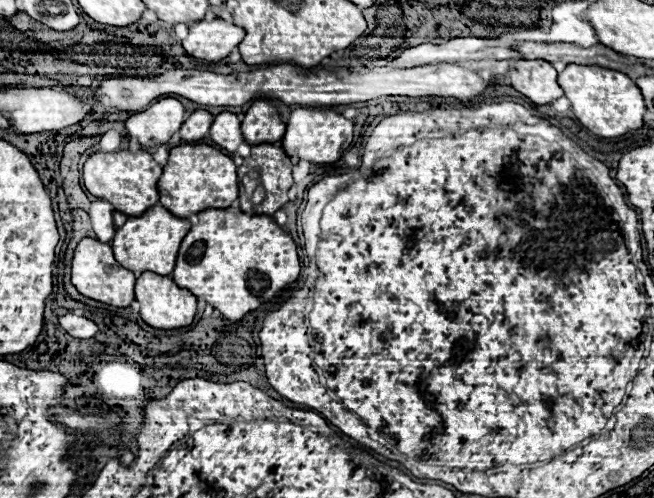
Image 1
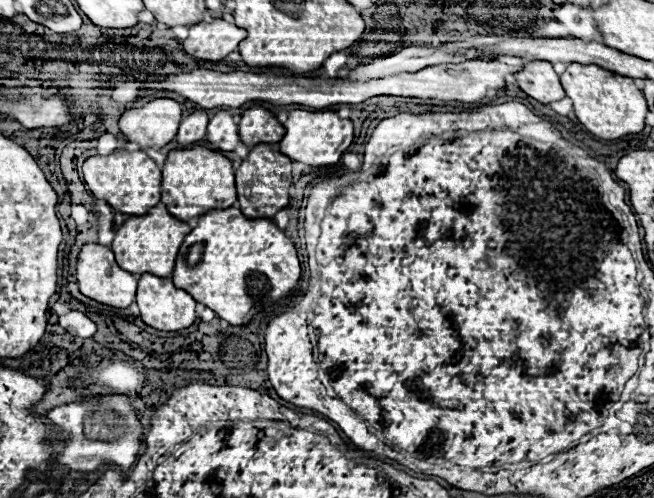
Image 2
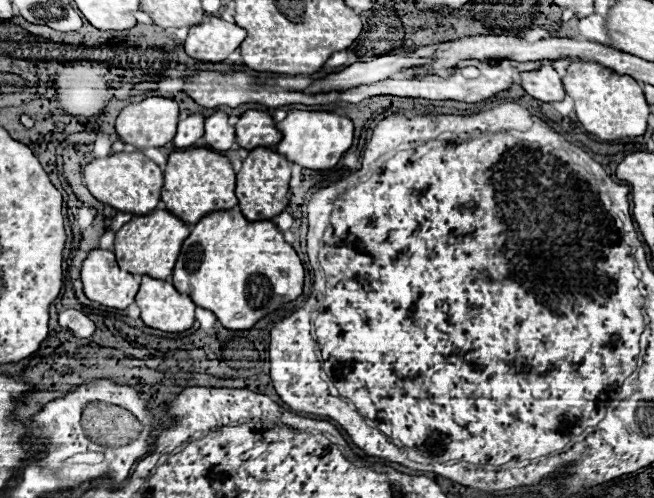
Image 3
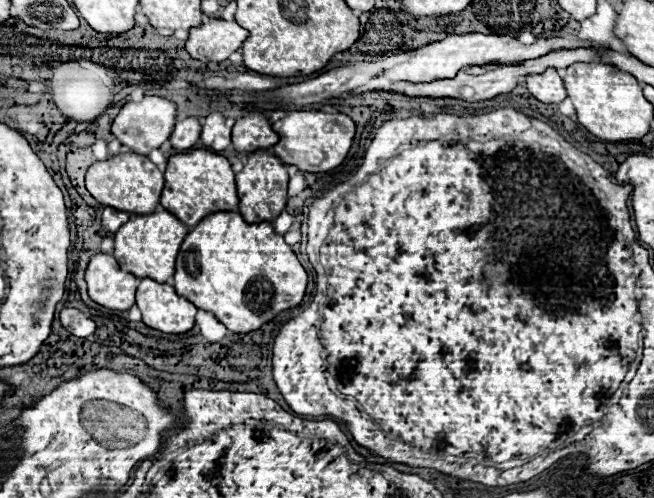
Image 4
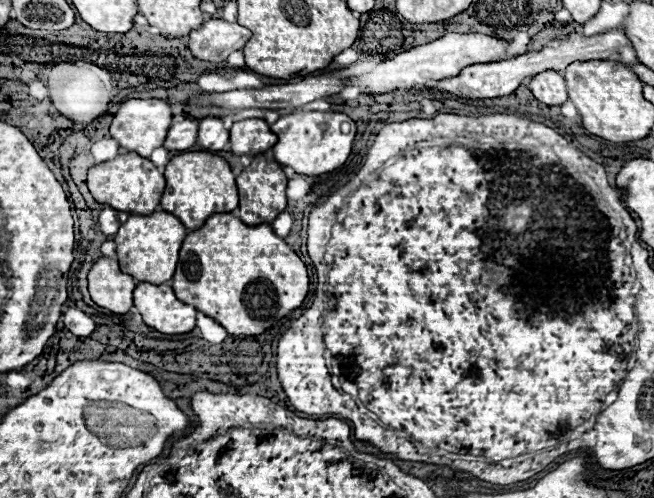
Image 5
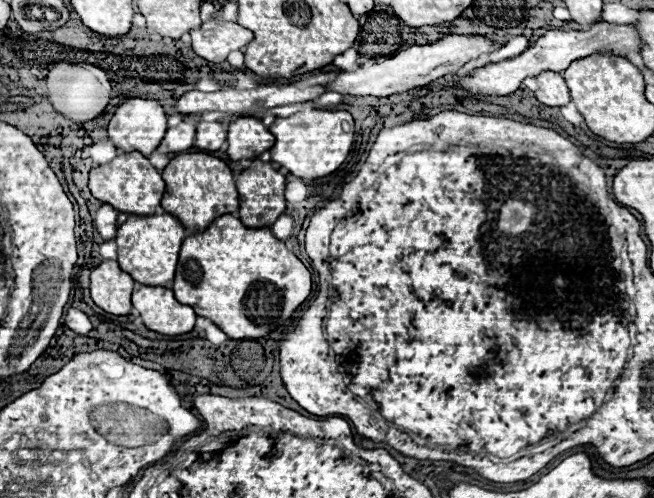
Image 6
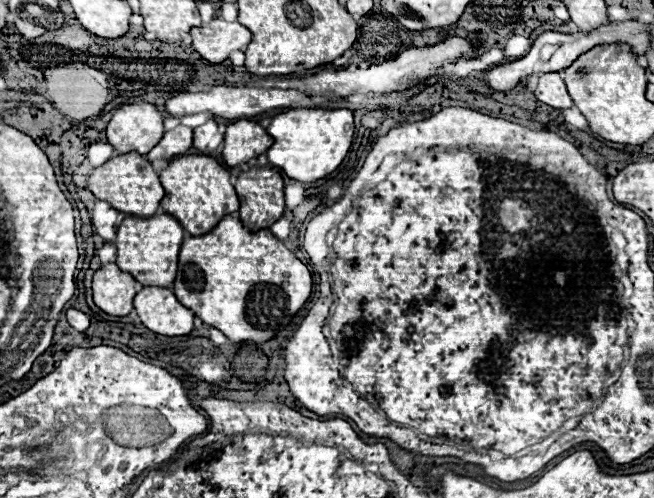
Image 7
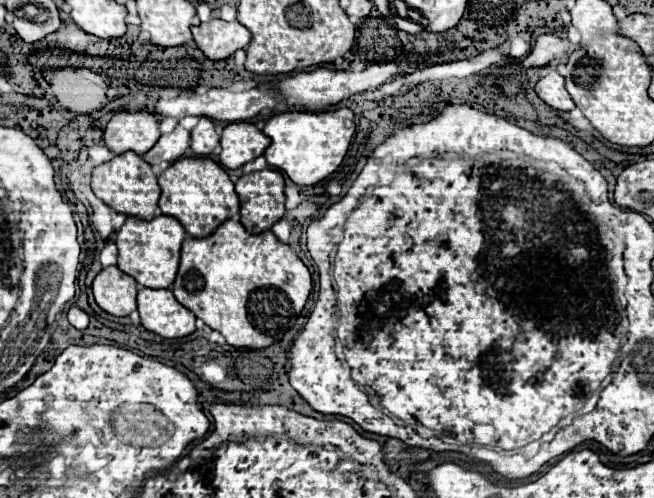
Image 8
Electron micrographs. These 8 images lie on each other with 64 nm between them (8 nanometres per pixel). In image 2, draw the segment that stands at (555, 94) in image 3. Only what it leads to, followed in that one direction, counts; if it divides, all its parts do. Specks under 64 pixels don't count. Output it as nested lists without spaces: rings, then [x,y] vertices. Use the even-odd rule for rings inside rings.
[[[536,60],[536,62],[526,62],[520,72],[514,74],[520,90],[524,90],[530,98],[550,104],[556,100],[562,100],[566,94],[562,90],[560,78],[554,72],[550,62]]]

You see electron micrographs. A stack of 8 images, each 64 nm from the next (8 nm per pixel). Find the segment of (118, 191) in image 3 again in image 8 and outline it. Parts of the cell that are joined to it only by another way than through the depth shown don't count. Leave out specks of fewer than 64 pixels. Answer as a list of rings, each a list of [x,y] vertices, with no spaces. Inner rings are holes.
[[[134,152],[114,156],[110,162],[96,166],[92,172],[92,190],[104,204],[114,208],[116,212],[126,216],[138,216],[142,220],[154,218],[160,198],[160,186],[156,182],[156,174],[152,172],[152,166],[146,164]]]

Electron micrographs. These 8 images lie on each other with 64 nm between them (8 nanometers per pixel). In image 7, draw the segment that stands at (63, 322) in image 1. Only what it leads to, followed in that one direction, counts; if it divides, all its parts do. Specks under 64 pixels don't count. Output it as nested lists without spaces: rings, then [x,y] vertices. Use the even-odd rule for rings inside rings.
[[[70,308],[70,310],[66,312],[66,320],[68,320],[68,324],[70,324],[74,330],[78,330],[78,332],[86,332],[86,328],[90,326],[90,318],[88,318],[84,312],[76,310],[76,308]]]

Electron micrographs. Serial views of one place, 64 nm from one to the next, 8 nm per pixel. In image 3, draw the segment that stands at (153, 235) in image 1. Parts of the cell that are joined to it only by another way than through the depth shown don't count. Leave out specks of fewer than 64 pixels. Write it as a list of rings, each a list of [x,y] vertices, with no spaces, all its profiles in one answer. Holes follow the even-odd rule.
[[[152,210],[144,216],[132,216],[130,222],[126,222],[118,232],[114,240],[114,254],[118,260],[118,266],[130,274],[140,276],[152,276],[156,280],[168,280],[174,268],[174,262],[178,258],[182,242],[188,238],[190,226],[178,220],[168,210]]]

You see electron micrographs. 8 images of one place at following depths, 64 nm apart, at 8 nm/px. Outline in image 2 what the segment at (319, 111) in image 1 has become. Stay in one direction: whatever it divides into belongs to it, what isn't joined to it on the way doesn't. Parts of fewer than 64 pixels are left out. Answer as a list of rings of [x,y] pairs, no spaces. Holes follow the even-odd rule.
[[[292,110],[288,114],[288,120],[282,126],[286,128],[286,134],[280,140],[280,152],[286,154],[290,160],[302,162],[302,164],[308,164],[308,166],[336,164],[354,140],[352,122],[348,118],[338,118],[336,112]]]

